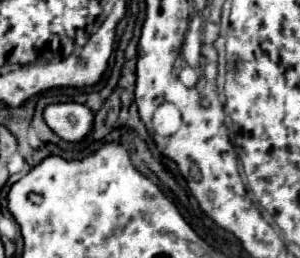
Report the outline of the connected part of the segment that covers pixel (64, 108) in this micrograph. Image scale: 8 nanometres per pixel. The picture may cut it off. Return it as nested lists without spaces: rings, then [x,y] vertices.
[[[49,104],[43,110],[45,124],[63,140],[79,142],[83,140],[93,126],[93,112],[83,104]]]

